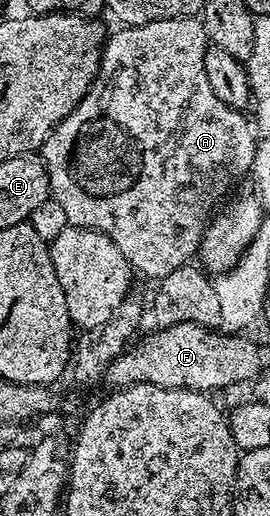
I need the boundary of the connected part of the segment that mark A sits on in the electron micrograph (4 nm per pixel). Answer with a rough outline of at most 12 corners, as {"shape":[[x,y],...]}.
{"shape":[[196,17],[120,27],[38,151],[152,281],[240,171]]}

